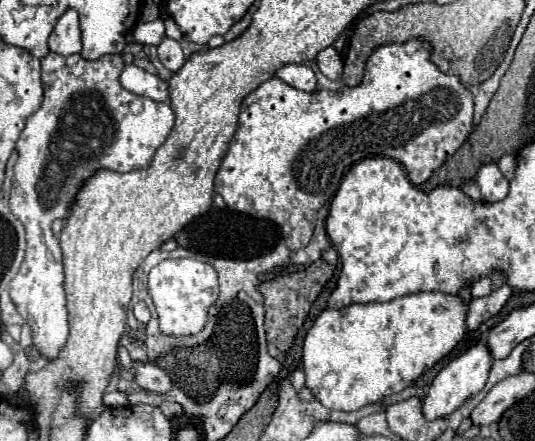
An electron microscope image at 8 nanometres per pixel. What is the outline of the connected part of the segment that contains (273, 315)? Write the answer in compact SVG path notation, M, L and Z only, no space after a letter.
M316 260L306 270L280 274L274 280L266 280L258 286L258 292L264 296L264 306L266 306L266 338L268 338L270 356L274 356L278 360L284 358L286 350L294 342L298 328L304 324L304 318L308 316L312 302L322 292L326 282L332 278L332 272L334 272L332 264L328 264L324 260Z

